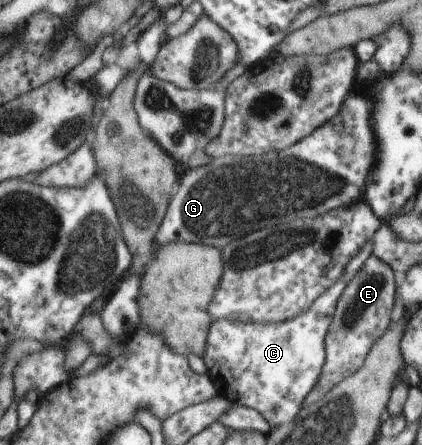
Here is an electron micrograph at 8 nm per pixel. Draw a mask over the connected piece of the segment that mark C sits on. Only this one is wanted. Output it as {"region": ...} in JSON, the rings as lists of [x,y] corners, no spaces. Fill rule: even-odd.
{"region":[[[369,239],[357,255],[347,261],[342,277],[293,319],[281,323],[243,323],[217,319],[211,323],[205,351],[200,359],[205,363],[206,376],[216,387],[216,394],[225,397],[231,405],[255,409],[272,429],[294,420],[303,409],[303,401],[319,380],[319,371],[326,358],[323,337],[326,337],[327,329],[330,328],[338,298],[345,285],[361,269],[363,261],[372,254],[371,249],[373,243]]]}

